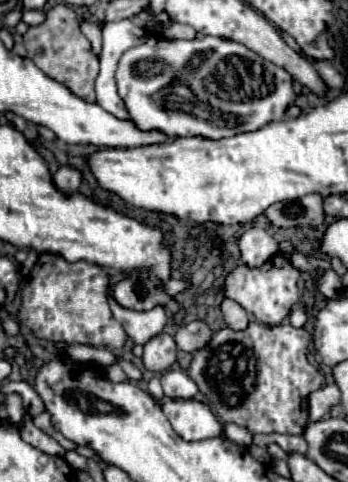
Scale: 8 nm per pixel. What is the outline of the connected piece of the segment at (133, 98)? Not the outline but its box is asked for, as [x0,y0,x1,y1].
[116,34,296,142]

